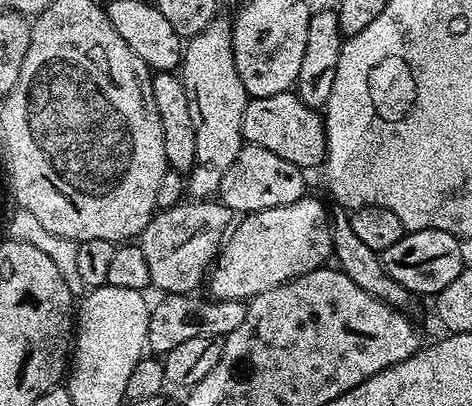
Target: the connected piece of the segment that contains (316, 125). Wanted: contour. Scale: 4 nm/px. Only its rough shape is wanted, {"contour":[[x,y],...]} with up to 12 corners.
{"contour":[[294,91],[248,99],[243,139],[310,170],[325,120]]}

